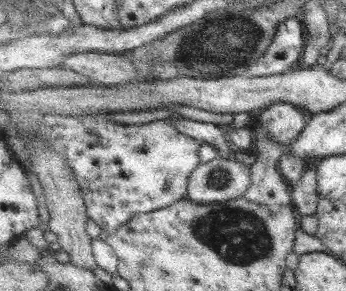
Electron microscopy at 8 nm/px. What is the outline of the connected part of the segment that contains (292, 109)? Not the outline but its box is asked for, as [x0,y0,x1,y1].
[262,103,308,148]

